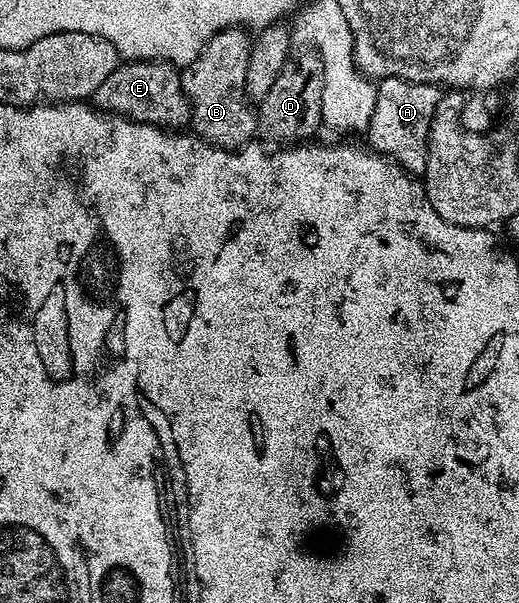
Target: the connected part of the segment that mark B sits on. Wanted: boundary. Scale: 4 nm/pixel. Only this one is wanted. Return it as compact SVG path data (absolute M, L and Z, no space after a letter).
M244 28L220 30L204 46L204 51L179 71L180 87L184 89L184 95L191 106L191 133L209 142L211 146L219 146L221 150L238 150L242 146L249 145L255 139L252 137L257 137L258 134L257 111L245 101L246 95L243 89L240 89L246 78L246 64L252 55L253 39L248 38L248 34L249 31Z

